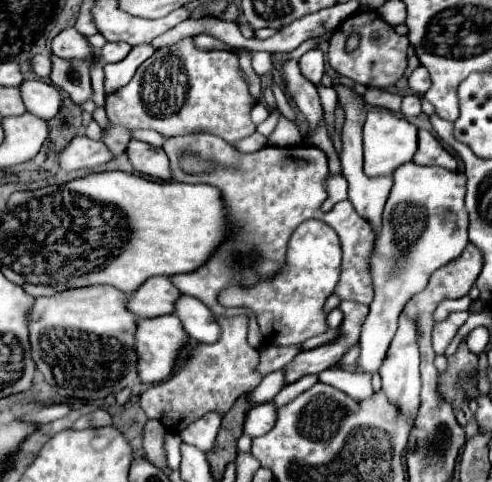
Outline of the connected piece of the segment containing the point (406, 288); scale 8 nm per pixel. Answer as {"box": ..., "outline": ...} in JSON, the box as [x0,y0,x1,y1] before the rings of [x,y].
{"box":[356,162,470,374],"outline":[[[406,162],[394,170],[394,186],[382,214],[382,232],[374,240],[368,260],[374,300],[360,334],[360,356],[356,360],[360,372],[374,374],[380,370],[406,302],[426,288],[434,270],[458,258],[470,242],[464,196],[466,176],[462,172],[418,166],[414,162]]]}

